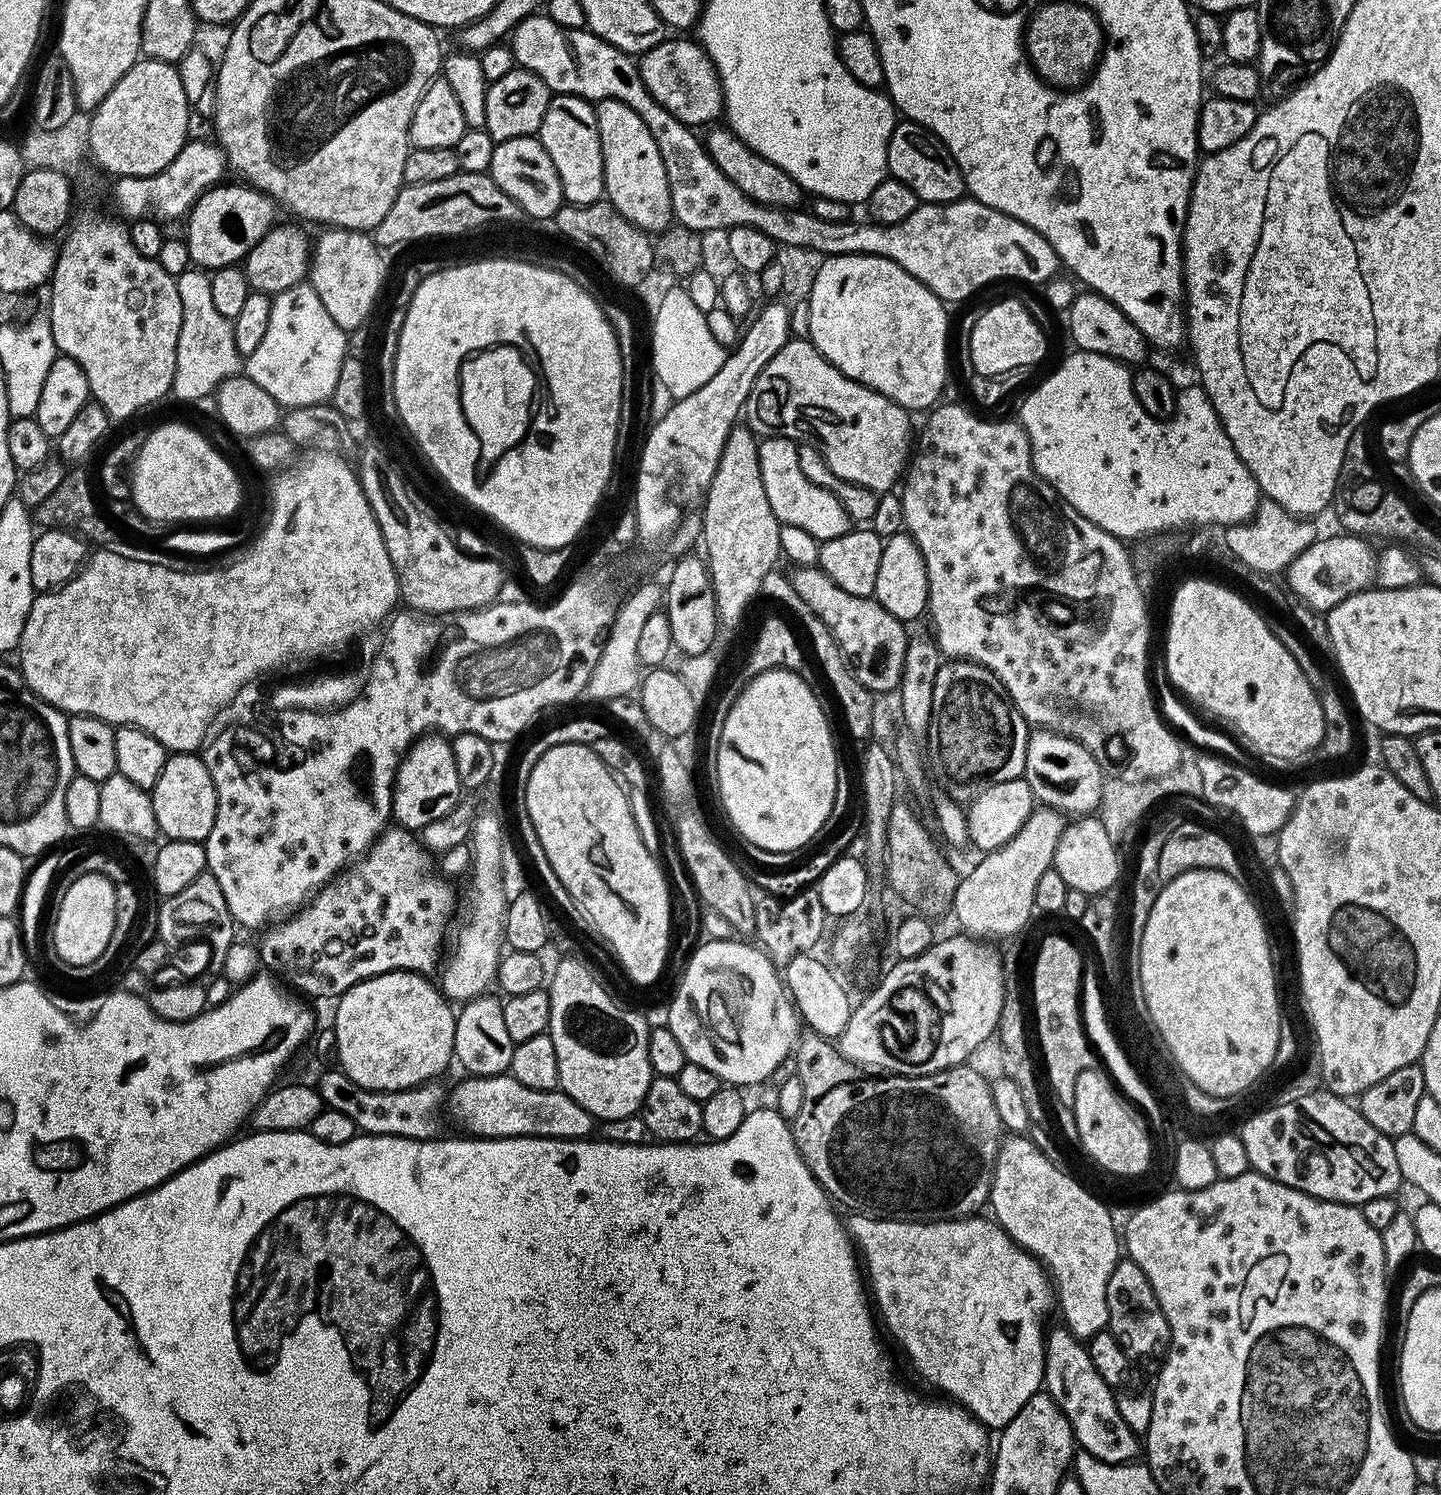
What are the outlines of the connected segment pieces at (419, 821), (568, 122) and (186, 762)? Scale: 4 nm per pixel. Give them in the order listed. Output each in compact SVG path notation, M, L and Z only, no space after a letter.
M425 734L404 753L400 768L396 772L396 783L392 785L392 820L405 830L424 830L435 820L448 816L452 807L460 800L462 789L458 778L458 766L454 766L454 750L451 739L444 734Z
M553 95L538 133L540 145L550 154L562 182L564 199L570 204L595 204L604 196L602 142L598 138L596 110L580 96Z
M177 752L169 755L168 761L162 766L162 774L158 774L158 782L150 790L156 827L165 832L168 840L195 840L203 842L208 839L216 817L216 787L210 778L210 770L205 766L199 755Z

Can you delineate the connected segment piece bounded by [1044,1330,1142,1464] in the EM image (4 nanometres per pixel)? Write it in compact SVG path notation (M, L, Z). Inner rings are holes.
M1067 1330L1051 1333L1050 1347L1046 1352L1044 1361L1044 1384L1046 1391L1066 1414L1066 1418L1072 1424L1072 1429L1076 1434L1077 1445L1083 1451L1089 1453L1096 1459L1100 1459L1104 1463L1131 1464L1137 1459L1136 1456L1141 1455L1142 1440L1138 1437L1137 1429L1131 1428L1128 1424L1127 1415L1116 1405L1116 1396L1113 1385L1109 1384L1106 1378L1102 1378L1102 1374L1098 1374L1098 1366L1094 1366L1092 1355L1088 1353L1087 1347L1077 1337L1073 1336Z

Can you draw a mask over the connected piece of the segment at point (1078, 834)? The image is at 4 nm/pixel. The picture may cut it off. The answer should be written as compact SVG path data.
M1081 815L1073 819L1072 825L1065 827L1052 859L1052 867L1062 874L1066 886L1074 891L1082 891L1089 898L1115 889L1120 876L1120 856L1118 845L1110 840L1102 822L1095 815Z

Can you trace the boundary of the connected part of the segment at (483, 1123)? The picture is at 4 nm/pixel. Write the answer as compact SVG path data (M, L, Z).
M511 1074L468 1076L446 1096L446 1112L472 1138L503 1140L506 1136L541 1136L547 1140L583 1140L591 1137L594 1118L563 1090L530 1090Z

